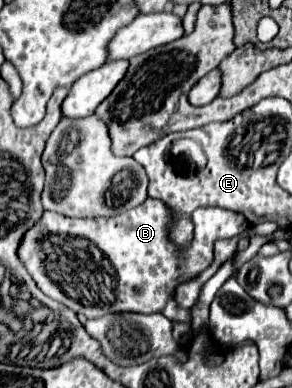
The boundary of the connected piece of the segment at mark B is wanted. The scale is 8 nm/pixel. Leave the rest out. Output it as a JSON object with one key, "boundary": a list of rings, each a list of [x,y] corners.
{"boundary":[[[154,198],[112,218],[82,220],[44,212],[38,224],[22,236],[18,258],[46,296],[86,318],[100,318],[114,312],[162,312],[170,320],[190,322],[190,312],[178,308],[174,300],[174,288],[206,270],[214,260],[214,242],[244,232],[248,222],[234,210],[202,206],[192,212],[196,232],[190,244],[192,248],[184,254],[174,250],[168,240],[166,226],[170,222],[172,214],[168,208]]]}

